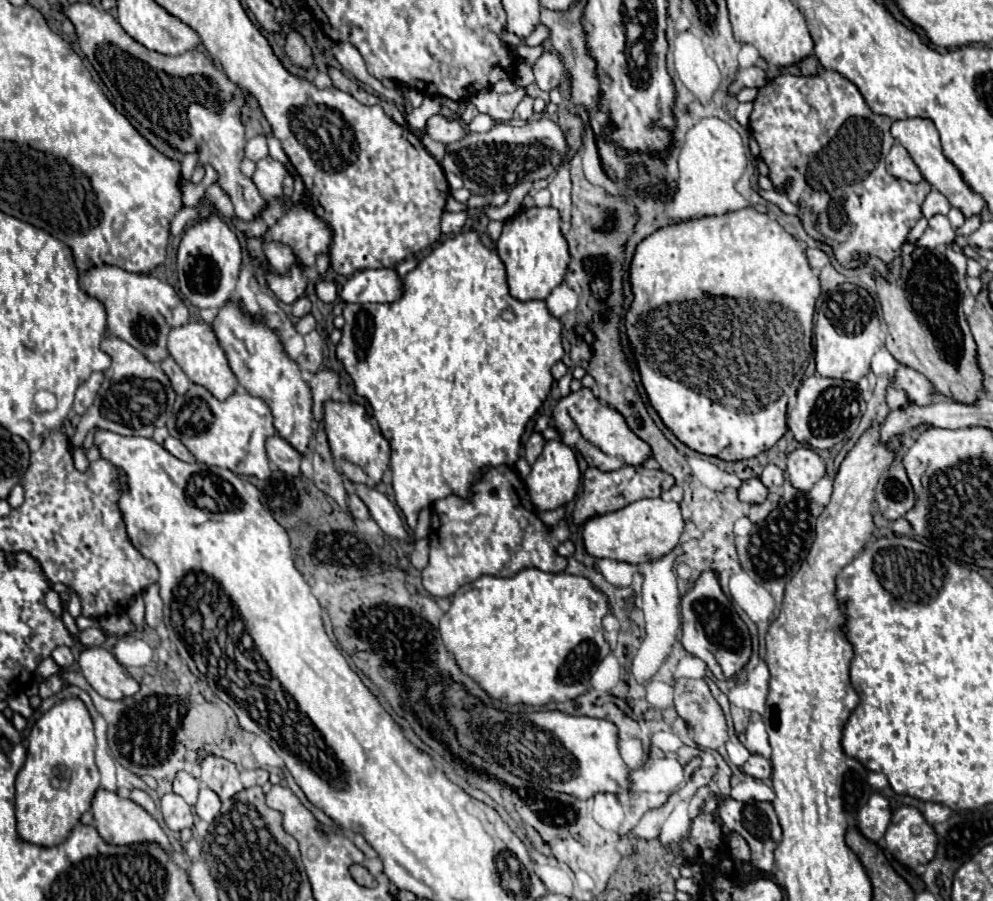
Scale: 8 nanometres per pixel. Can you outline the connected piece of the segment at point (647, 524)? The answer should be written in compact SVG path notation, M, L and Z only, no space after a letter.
M644 498L624 506L622 510L594 516L584 524L584 546L594 558L612 558L628 564L644 564L666 556L678 546L684 534L686 520L678 502L664 502L662 498Z

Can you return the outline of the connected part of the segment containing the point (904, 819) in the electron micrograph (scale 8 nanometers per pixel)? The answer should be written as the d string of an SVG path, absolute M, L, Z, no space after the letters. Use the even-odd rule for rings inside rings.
M900 806L892 812L892 820L884 838L888 852L912 870L928 864L930 858L934 858L938 842L934 828L912 806ZM912 826L920 826L920 836L914 836L910 832Z

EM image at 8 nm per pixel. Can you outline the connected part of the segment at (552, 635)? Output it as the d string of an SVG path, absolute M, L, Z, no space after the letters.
M524 568L520 570L518 574L510 576L510 578L498 578L498 576L482 576L478 578L474 584L468 584L464 588L460 588L454 598L452 598L452 606L450 610L442 616L440 620L440 634L442 634L442 640L446 644L448 650L454 652L454 658L456 662L460 664L462 672L466 672L468 676L472 676L492 698L496 700L502 700L502 702L508 702L508 704L528 704L528 706L544 706L552 700L556 702L566 702L566 700L572 700L576 696L582 696L584 692L588 692L590 688L590 676L592 676L592 670L612 652L610 644L606 642L604 638L604 628L602 628L602 618L610 612L610 604L608 604L608 596L594 588L594 584L584 578L584 576L572 576L572 574L566 574L566 572L560 572L560 574L552 574L552 572L542 572L538 568Z

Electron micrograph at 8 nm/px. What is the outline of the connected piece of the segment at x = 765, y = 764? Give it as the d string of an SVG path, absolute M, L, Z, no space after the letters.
M752 754L746 764L742 766L742 770L752 776L752 778L758 778L758 780L766 780L772 776L772 762L760 754Z

